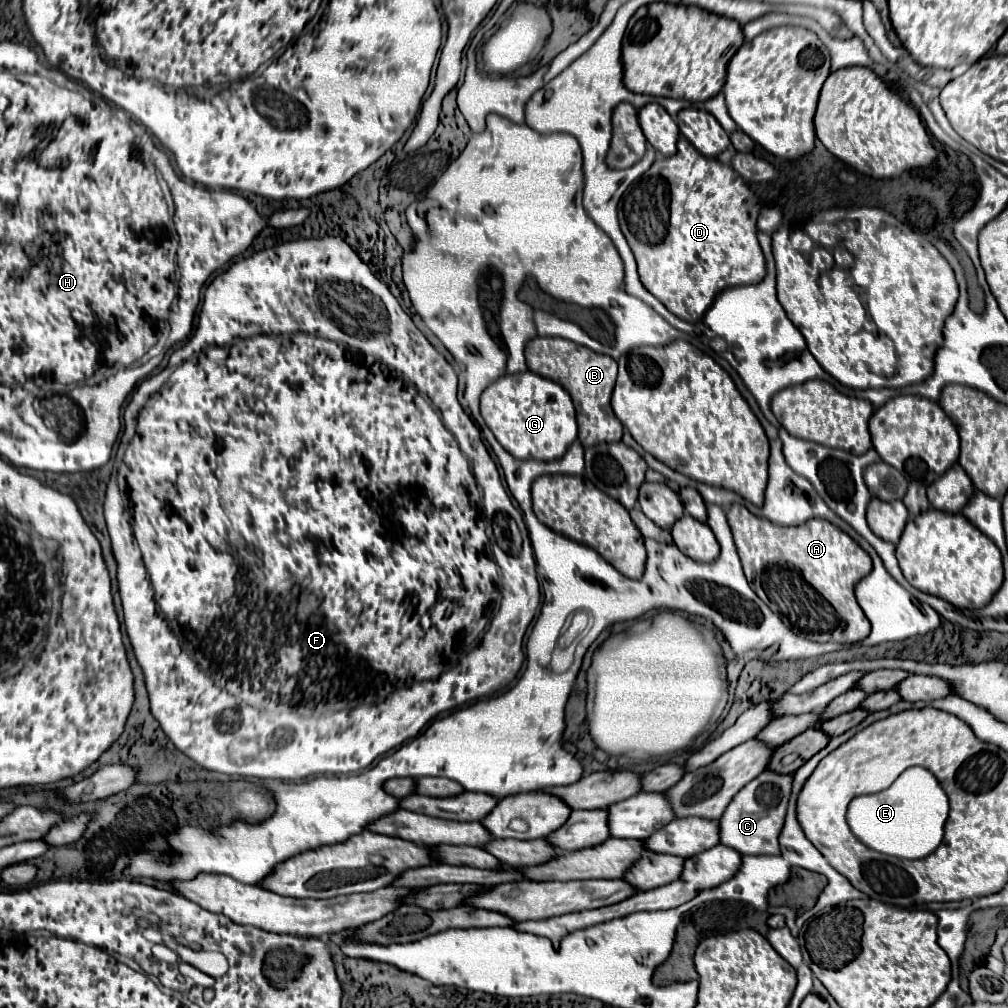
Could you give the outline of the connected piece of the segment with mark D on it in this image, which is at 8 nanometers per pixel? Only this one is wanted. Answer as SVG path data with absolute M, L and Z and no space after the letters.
M683 135L677 141L677 153L655 161L631 187L619 203L621 231L637 259L643 285L679 319L697 323L703 319L717 293L737 285L759 283L765 277L765 257L757 241L757 215L763 203L749 189L731 165L701 155Z

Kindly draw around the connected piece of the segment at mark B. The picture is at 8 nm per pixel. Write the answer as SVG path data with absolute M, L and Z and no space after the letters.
M535 337L525 347L527 367L529 371L547 377L571 395L575 409L577 409L577 423L579 423L579 441L583 447L599 445L599 443L613 443L621 441L623 425L615 417L611 409L611 393L617 379L617 363L609 355L595 353L589 347L577 345L569 339L561 337Z

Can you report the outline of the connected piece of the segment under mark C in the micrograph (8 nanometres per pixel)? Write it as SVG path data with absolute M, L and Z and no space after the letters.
M767 769L763 777L755 777L735 801L727 807L727 813L719 819L721 823L721 843L733 849L739 849L743 855L779 855L777 837L785 823L785 813L791 797L791 779L793 775L773 773Z

